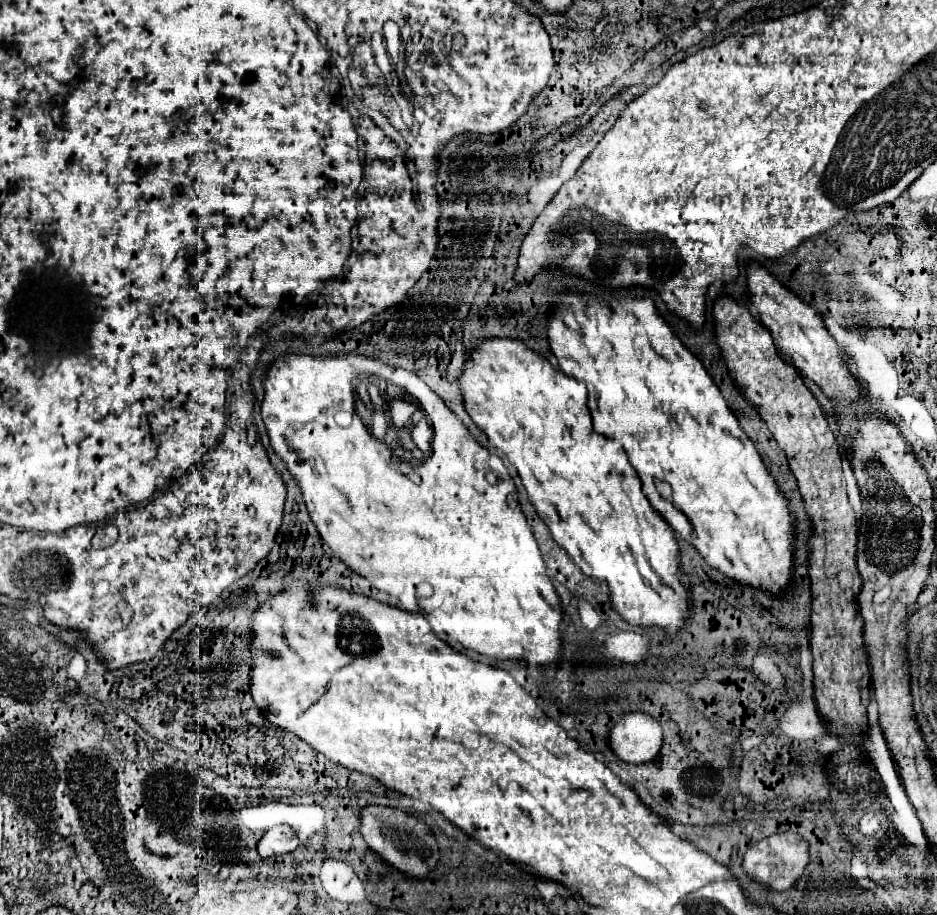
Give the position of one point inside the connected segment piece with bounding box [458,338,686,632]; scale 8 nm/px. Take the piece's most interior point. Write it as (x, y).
(581, 484)

